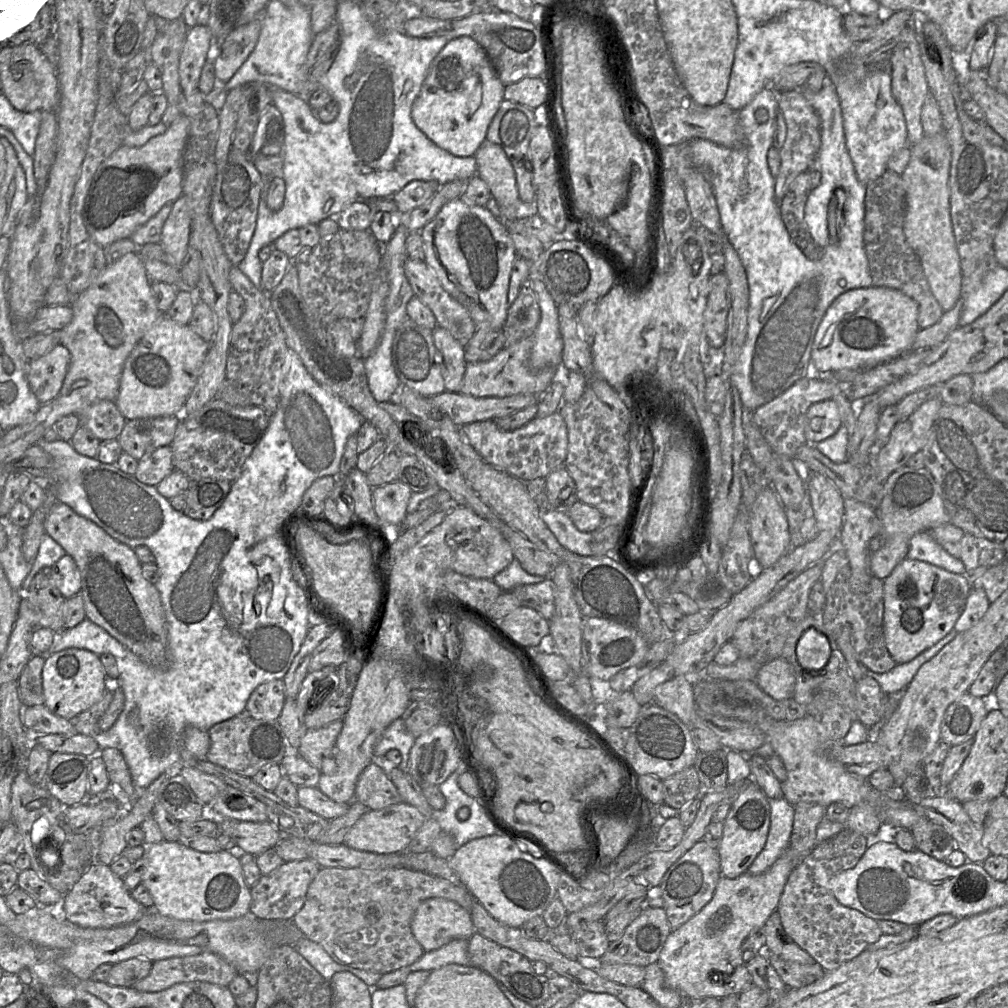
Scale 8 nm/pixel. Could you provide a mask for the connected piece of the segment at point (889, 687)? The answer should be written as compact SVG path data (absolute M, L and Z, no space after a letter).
M953 628L945 637L919 654L913 660L902 664L896 664L895 667L886 673L874 673L868 669L867 676L875 679L886 695L898 696L907 688L919 668L933 658L946 644L951 642L956 635L957 632Z

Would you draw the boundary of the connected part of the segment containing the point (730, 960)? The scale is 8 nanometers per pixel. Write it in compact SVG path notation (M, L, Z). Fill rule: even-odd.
M788 848L784 851L784 853L776 860L776 862L764 873L760 875L752 875L747 871L734 879L728 879L723 875L720 877L714 895L712 899L692 918L690 918L686 923L681 925L676 930L672 930L668 935L665 944L660 953L657 964L663 970L666 984L669 988L678 991L684 998L703 998L697 997L697 984L701 983L707 979L709 979L713 974L731 974L738 966L743 965L750 961L757 954L766 954L765 949L765 936L763 932L763 926L767 918L776 910L780 896L784 890L784 886L787 882L787 879L791 873L791 871L800 863L800 854L794 852Z

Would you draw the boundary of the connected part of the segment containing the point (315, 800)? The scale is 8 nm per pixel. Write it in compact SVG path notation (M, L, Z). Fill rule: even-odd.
M299 786L297 789L298 805L317 815L332 820L344 815L350 803L338 803L326 796L318 787Z

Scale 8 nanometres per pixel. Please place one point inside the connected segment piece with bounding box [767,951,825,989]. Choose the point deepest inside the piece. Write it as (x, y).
(794, 975)

